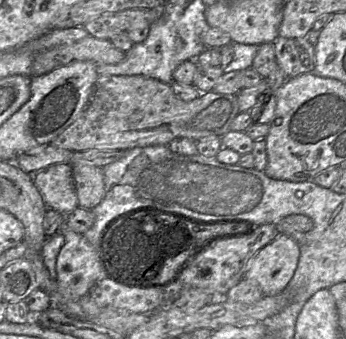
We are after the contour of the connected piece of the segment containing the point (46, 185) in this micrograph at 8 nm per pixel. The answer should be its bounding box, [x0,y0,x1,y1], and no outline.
[33,163,78,215]

